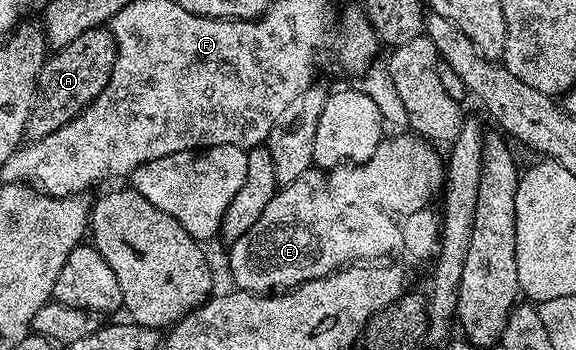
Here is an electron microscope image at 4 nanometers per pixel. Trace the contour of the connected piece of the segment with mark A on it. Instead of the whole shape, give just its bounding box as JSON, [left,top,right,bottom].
[26,28,115,142]

